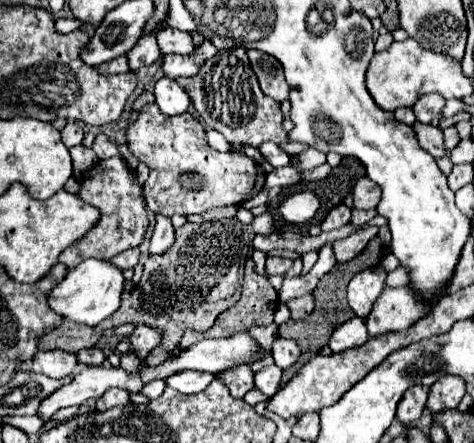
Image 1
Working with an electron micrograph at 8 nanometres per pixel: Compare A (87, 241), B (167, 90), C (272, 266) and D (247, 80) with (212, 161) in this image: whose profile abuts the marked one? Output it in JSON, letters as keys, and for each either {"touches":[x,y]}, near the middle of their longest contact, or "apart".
{"A":{"touches":[144,197]},"B":{"touches":[167,114]},"C":"apart","D":{"touches":[202,122]}}

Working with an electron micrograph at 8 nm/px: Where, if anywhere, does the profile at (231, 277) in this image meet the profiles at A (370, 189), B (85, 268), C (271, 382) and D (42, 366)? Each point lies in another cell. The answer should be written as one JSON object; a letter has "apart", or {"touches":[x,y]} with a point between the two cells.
{"A":"apart","B":{"touches":[109,316]},"C":"apart","D":{"touches":[57,349]}}

